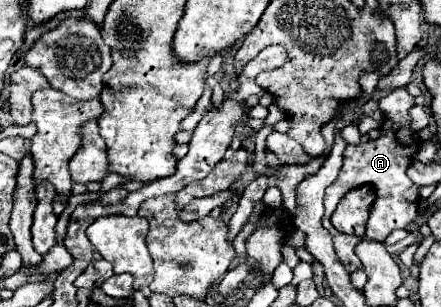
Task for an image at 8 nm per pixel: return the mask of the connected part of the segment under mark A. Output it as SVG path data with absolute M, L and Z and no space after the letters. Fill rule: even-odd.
M395 89L379 101L379 107L385 113L381 137L375 141L373 139L361 141L361 145L347 145L347 153L345 153L345 161L339 171L339 177L333 185L329 185L325 189L325 199L323 199L323 203L325 203L323 227L331 233L337 259L343 263L343 267L347 269L349 275L363 267L355 255L355 245L361 241L361 237L341 233L331 225L331 215L333 215L337 203L341 201L341 197L349 189L359 187L359 185L371 185L377 191L377 199L373 203L369 223L367 223L367 229L363 235L369 241L383 241L391 231L405 229L411 221L415 221L417 207L419 207L419 195L417 195L419 187L407 177L407 167L413 161L411 157L419 149L419 141L413 139L413 131L409 129L409 109L413 107L413 97L405 89Z

